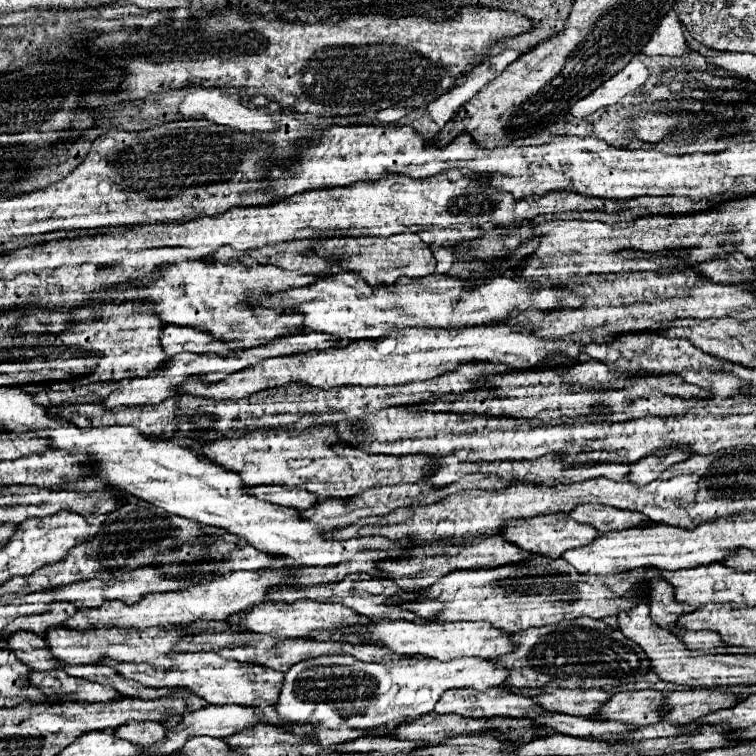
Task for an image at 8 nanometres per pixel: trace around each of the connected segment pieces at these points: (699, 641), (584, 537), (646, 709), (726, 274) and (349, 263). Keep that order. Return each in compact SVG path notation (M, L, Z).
M698 630L698 632L686 632L682 636L682 642L688 646L688 648L694 648L694 650L704 650L704 652L720 652L724 648L724 642L720 640L720 636L716 632L710 632L710 630Z
M556 512L556 514L526 518L526 520L514 520L514 522L506 524L502 536L508 542L520 546L522 550L528 550L528 552L534 552L534 554L542 554L542 556L550 556L550 558L560 558L560 554L564 550L592 544L596 540L596 536L598 536L598 530L594 526L590 526L590 524L574 522L566 512Z
M640 690L612 694L600 708L598 716L632 726L650 726L662 720L660 706L664 704L664 692Z
M732 250L724 258L712 258L706 262L698 262L696 270L704 276L708 276L712 282L722 284L736 284L736 280L742 280L746 284L752 278L752 260L746 258L742 252Z
M404 232L388 237L348 237L336 236L326 238L320 242L318 252L322 256L340 258L342 268L350 268L360 272L368 284L390 284L400 276L406 278L424 278L436 270L436 260L430 246L418 238L417 233Z

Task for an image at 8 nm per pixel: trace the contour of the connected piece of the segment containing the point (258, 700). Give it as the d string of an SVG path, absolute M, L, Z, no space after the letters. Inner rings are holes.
M172 652L168 656L172 660L172 668L164 670L162 668L162 680L160 680L160 670L154 670L150 666L142 666L142 664L126 664L126 662L114 662L104 658L98 664L106 664L112 666L118 674L122 674L124 678L130 680L138 680L146 686L184 686L190 688L194 694L202 696L208 704L240 704L240 706L254 706L260 710L260 716L264 722L270 724L286 724L282 720L278 720L276 712L274 712L274 700L278 700L278 692L282 686L282 672L274 672L270 668L262 668L258 664L242 664L236 660L226 660L222 656L218 656L216 652Z

